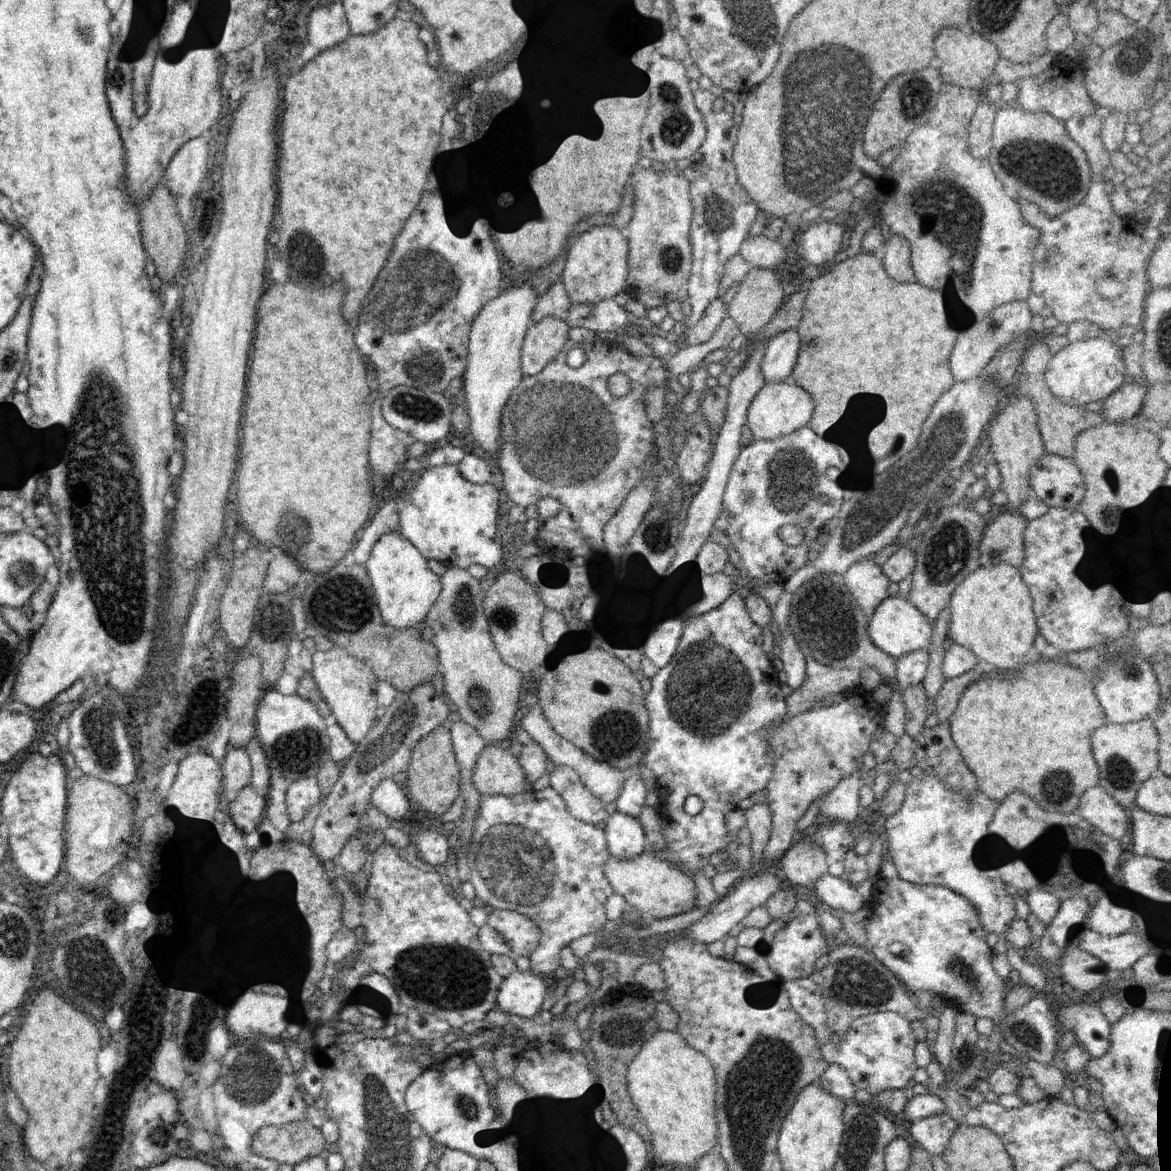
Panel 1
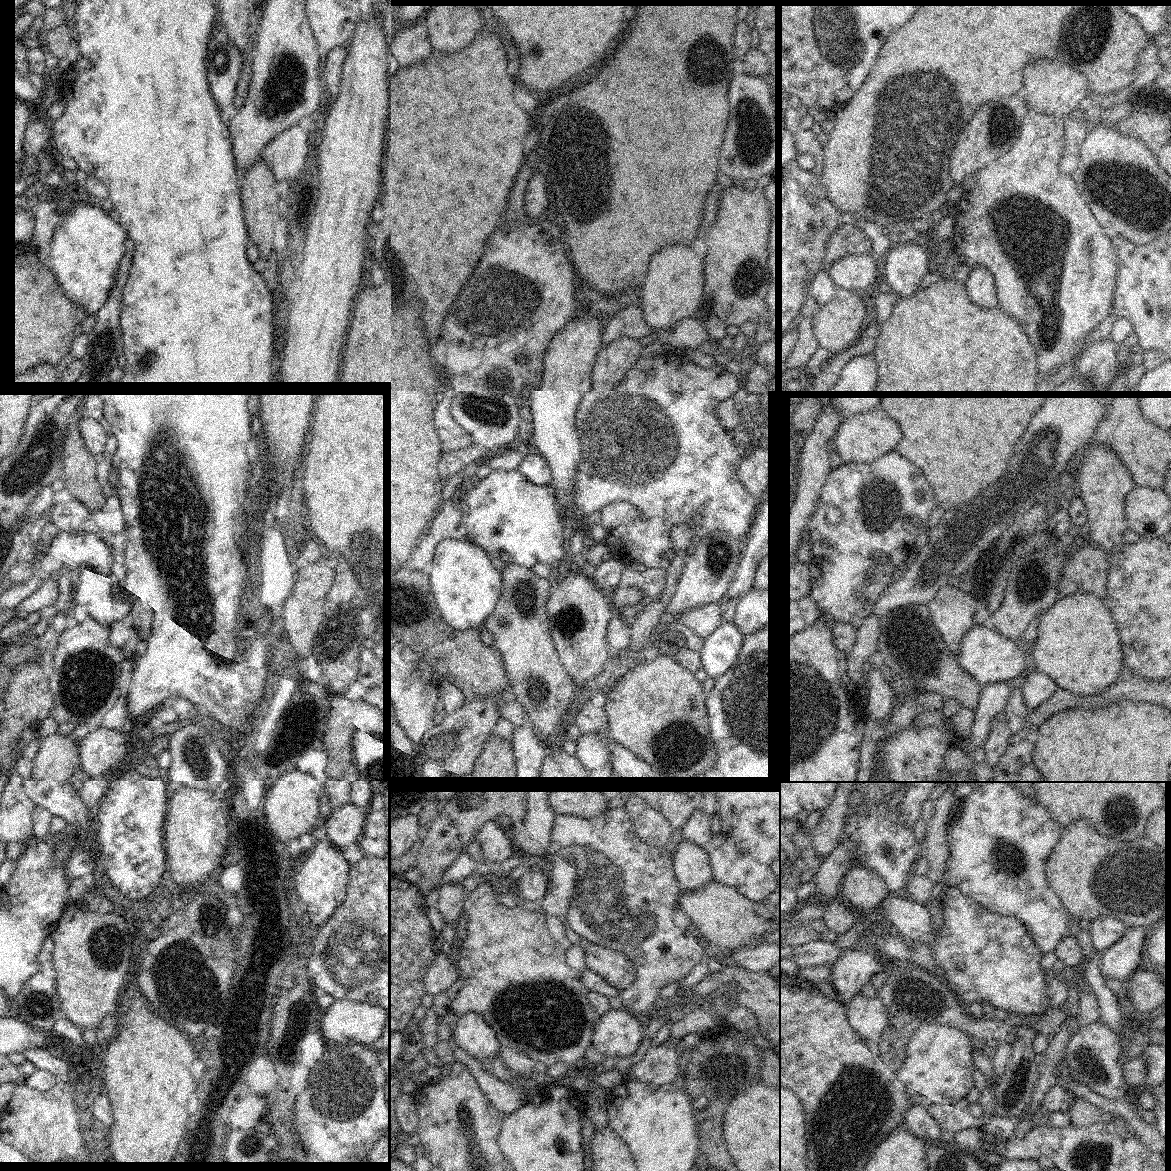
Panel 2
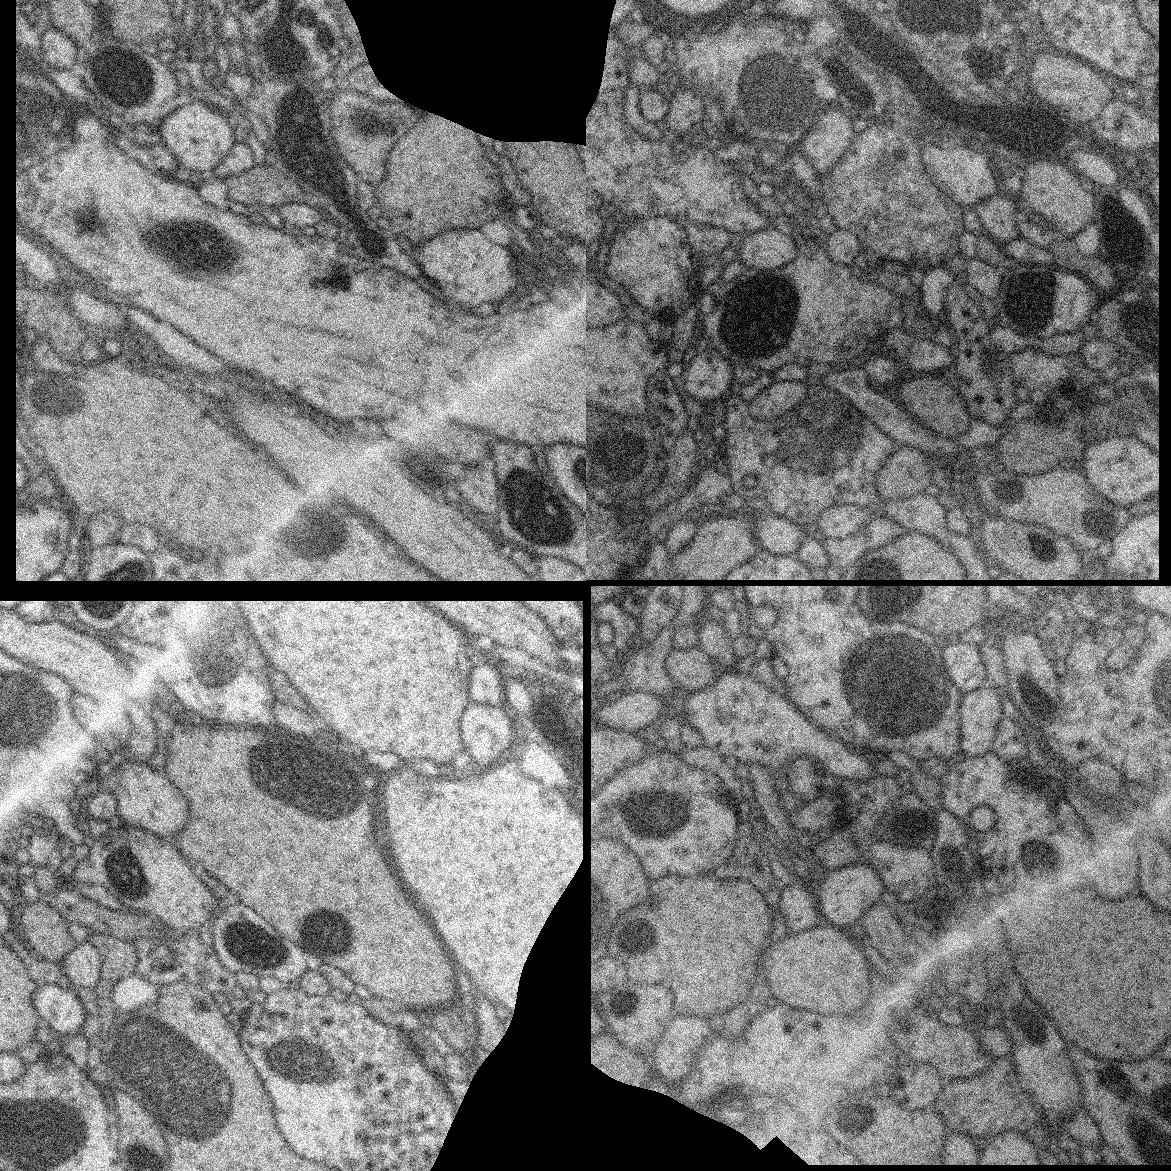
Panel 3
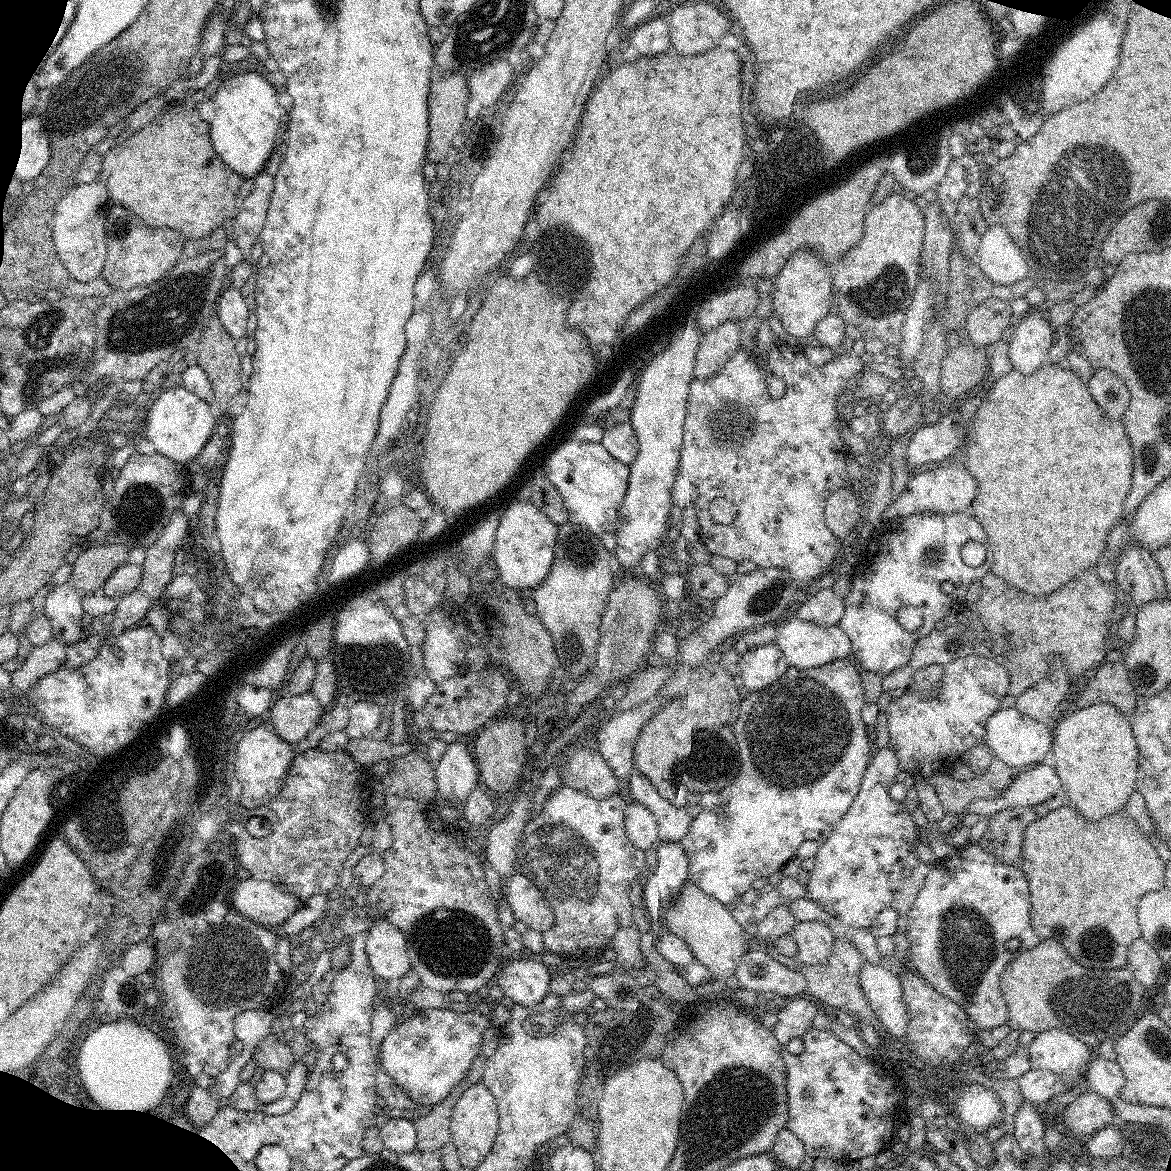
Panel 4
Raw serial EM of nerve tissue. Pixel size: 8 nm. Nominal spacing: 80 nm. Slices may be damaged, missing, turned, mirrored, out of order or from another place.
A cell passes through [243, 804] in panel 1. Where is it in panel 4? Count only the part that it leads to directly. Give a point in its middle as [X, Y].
[293, 718]

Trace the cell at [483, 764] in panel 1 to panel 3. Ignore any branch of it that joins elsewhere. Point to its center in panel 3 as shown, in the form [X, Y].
[905, 472]

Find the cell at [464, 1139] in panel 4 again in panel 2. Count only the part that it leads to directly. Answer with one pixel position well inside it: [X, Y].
[616, 1170]

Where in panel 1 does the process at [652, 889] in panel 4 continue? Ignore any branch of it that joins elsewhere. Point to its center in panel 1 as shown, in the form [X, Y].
[626, 839]

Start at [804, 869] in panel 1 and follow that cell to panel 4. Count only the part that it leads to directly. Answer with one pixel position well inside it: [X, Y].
[816, 940]

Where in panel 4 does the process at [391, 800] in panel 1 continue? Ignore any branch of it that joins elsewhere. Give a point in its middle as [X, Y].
[456, 776]

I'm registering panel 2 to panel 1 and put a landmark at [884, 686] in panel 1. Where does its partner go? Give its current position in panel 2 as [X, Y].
[965, 709]

